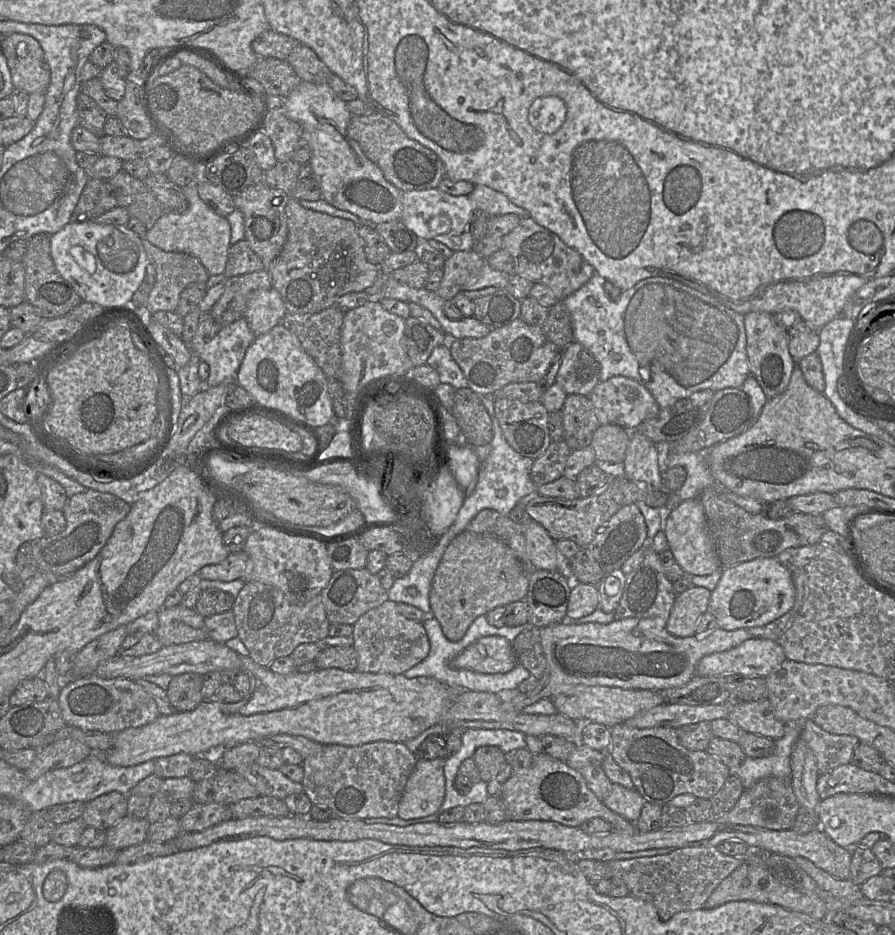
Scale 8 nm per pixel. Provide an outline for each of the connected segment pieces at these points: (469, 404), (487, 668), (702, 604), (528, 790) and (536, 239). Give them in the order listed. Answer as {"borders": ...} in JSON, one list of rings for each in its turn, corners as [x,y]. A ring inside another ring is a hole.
{"borders":[[[[469,387],[456,390],[452,414],[468,445],[489,445],[493,438],[493,426],[480,395]]],[[[499,635],[479,638],[450,661],[453,668],[480,673],[506,673],[517,664],[512,643]]],[[[693,585],[677,594],[666,623],[667,631],[680,638],[695,635],[700,618],[709,610],[711,593],[705,587]]],[[[527,748],[512,750],[506,754],[512,767],[509,779],[503,784],[500,798],[504,803],[507,820],[555,821],[570,827],[580,827],[591,818],[602,818],[620,833],[635,833],[635,824],[609,809],[589,789],[582,774],[566,762],[544,752],[533,753]]],[[[531,216],[522,218],[513,230],[503,237],[502,247],[513,258],[514,274],[532,283],[548,286],[558,301],[585,285],[595,273],[594,267],[580,253],[568,246],[555,233],[539,225]]]]}

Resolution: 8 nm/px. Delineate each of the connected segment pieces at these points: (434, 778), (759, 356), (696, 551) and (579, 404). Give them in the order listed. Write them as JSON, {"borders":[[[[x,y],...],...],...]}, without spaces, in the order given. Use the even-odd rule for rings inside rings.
{"borders":[[[[445,758],[418,759],[404,787],[398,817],[404,820],[436,813],[445,796]]],[[[752,311],[744,315],[744,324],[750,373],[757,379],[768,398],[782,394],[796,367],[788,348],[788,330],[776,323],[774,314],[763,311]]],[[[698,498],[687,499],[678,504],[668,515],[664,532],[669,549],[686,574],[706,576],[721,568],[704,508]]],[[[569,394],[561,409],[563,417],[563,439],[572,450],[591,444],[592,436],[600,423],[589,397]]]]}

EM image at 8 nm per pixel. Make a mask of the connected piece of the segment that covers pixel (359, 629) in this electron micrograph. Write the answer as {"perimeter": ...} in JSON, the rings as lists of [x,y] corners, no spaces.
{"perimeter":[[[389,598],[381,605],[365,612],[353,624],[353,647],[358,655],[357,669],[361,672],[403,674],[423,659],[430,650],[430,643],[423,624],[406,618]]]}

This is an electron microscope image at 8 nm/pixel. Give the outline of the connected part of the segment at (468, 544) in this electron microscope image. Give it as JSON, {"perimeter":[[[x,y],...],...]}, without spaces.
{"perimeter":[[[464,530],[446,548],[432,579],[429,602],[434,617],[440,623],[443,634],[452,641],[461,639],[471,623],[493,608],[511,602],[525,600],[529,575],[512,549],[500,538],[489,533]]]}

